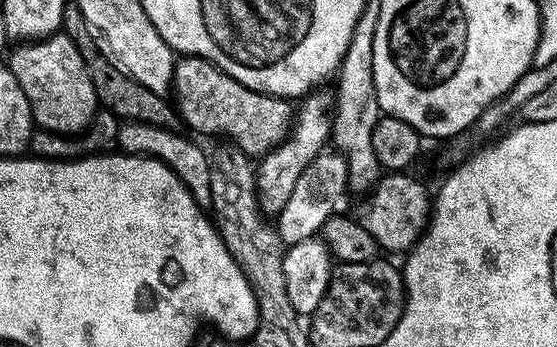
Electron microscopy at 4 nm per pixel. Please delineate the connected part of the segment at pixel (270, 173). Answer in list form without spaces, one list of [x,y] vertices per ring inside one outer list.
[[[327,88],[312,90],[298,103],[287,139],[258,159],[255,167],[255,187],[259,193],[259,208],[264,215],[277,216],[282,212],[301,172],[305,172],[305,168],[318,154],[324,153],[326,146],[323,145],[328,145],[334,113],[334,93]]]

